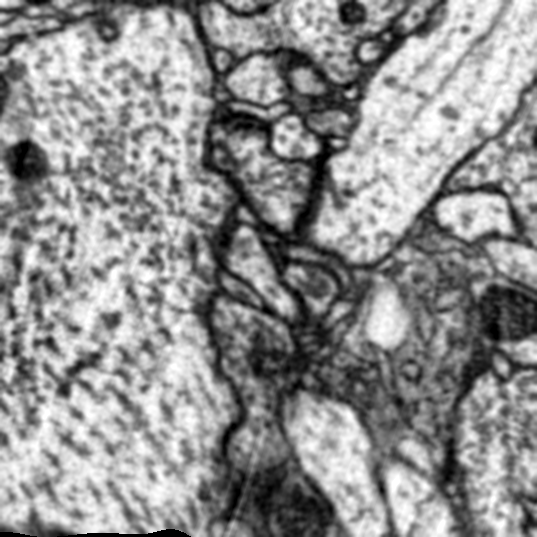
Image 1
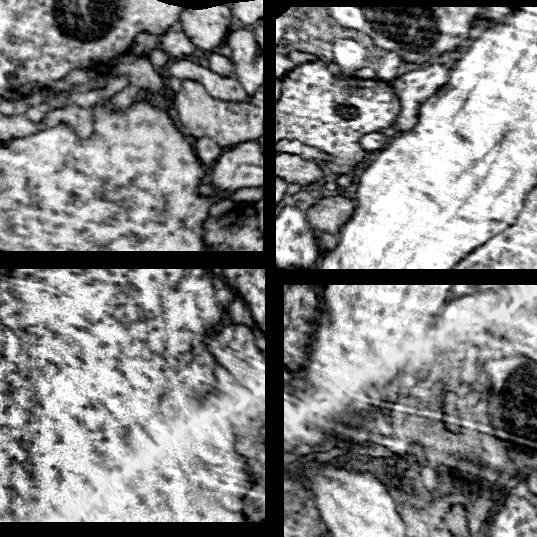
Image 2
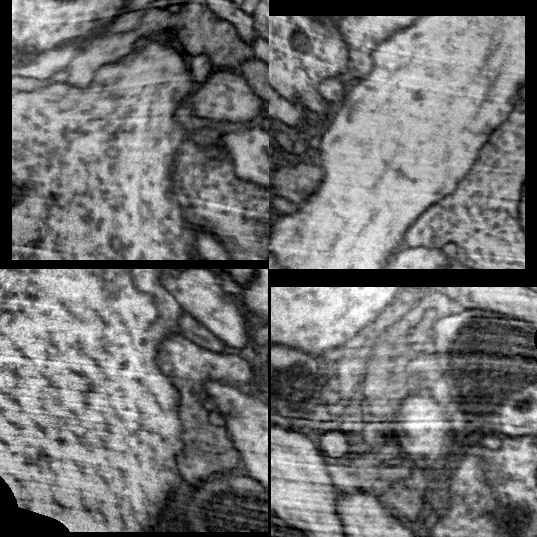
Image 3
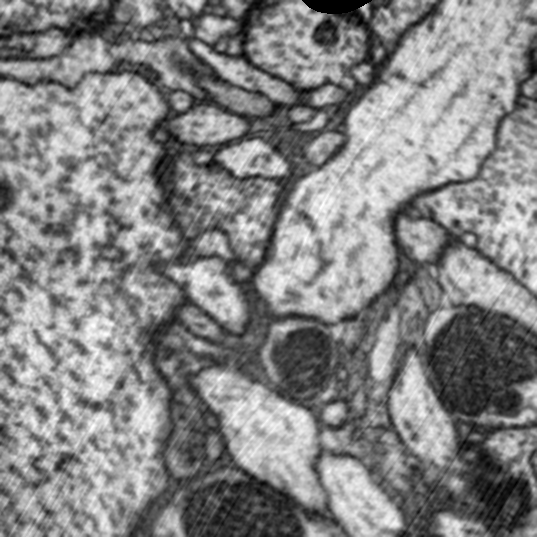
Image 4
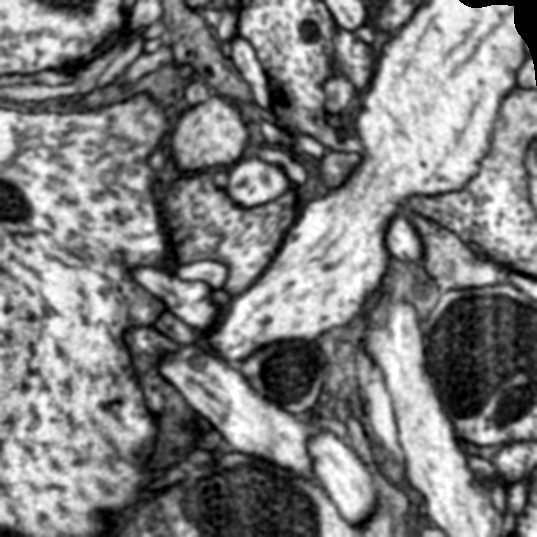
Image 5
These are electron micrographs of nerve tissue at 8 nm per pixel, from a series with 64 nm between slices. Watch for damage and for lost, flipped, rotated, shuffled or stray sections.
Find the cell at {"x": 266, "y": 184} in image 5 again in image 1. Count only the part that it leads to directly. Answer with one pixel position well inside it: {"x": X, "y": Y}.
{"x": 292, "y": 141}

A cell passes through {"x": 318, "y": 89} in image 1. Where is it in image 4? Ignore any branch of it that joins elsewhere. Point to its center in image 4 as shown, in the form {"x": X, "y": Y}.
{"x": 252, "y": 104}

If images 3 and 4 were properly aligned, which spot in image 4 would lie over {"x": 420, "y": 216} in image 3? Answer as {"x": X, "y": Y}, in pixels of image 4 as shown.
{"x": 441, "y": 190}

